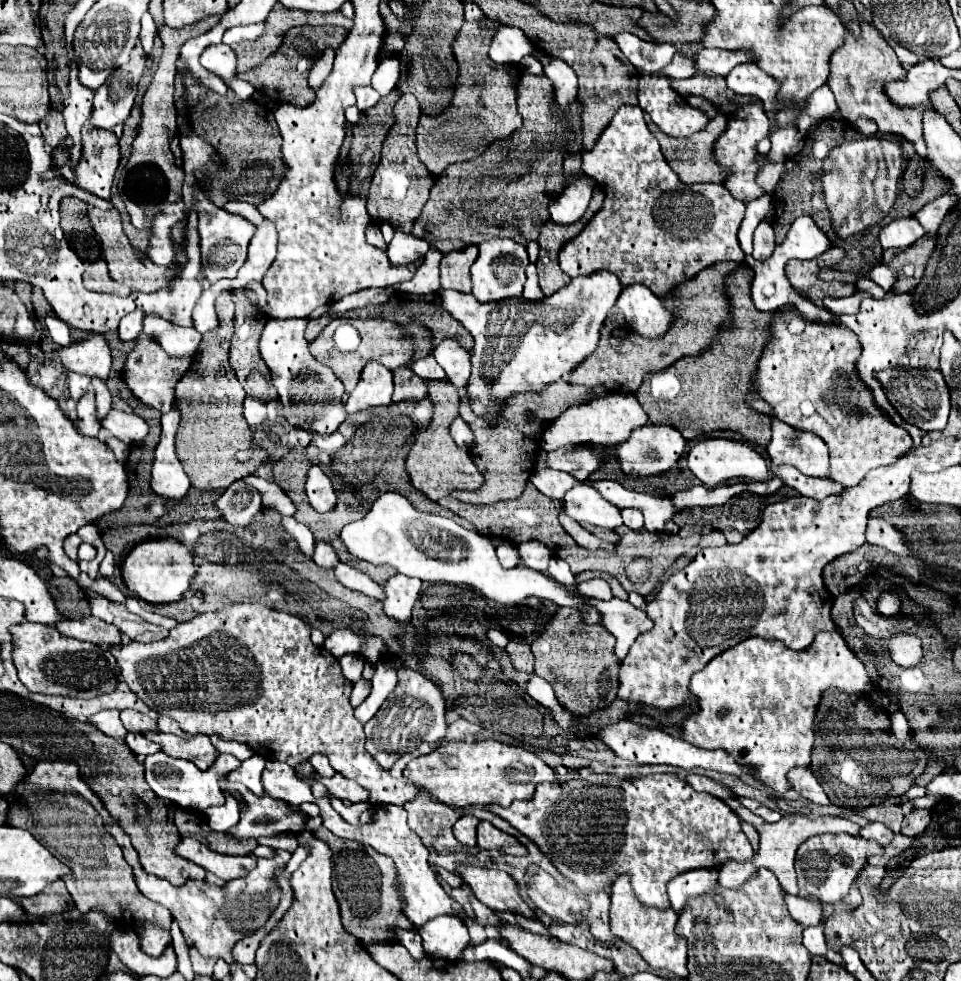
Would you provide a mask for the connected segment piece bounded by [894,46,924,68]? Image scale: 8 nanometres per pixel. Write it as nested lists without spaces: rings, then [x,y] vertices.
[[[896,46],[894,48],[896,50],[896,54],[898,54],[898,60],[908,68],[908,66],[912,66],[912,64],[918,64],[918,62],[922,62],[924,58],[920,58],[920,56],[916,56],[916,54],[912,54],[910,50],[902,50],[900,46]]]

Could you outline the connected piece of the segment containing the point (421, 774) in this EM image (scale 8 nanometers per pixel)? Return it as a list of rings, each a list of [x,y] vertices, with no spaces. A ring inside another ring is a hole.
[[[494,740],[448,742],[448,748],[440,746],[434,752],[412,760],[406,774],[410,782],[422,784],[434,800],[450,806],[452,810],[472,804],[510,806],[514,800],[532,800],[538,784],[556,780],[554,770],[536,754]]]

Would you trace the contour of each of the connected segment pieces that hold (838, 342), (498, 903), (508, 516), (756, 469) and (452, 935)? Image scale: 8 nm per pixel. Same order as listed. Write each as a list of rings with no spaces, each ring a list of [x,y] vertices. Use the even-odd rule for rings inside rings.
[[[788,308],[782,314],[774,314],[770,320],[770,342],[764,346],[762,356],[756,362],[756,370],[752,376],[752,384],[756,392],[772,404],[774,416],[786,422],[792,428],[814,432],[820,436],[830,448],[830,468],[832,480],[840,482],[842,486],[858,484],[868,470],[894,464],[902,454],[912,448],[912,438],[906,430],[894,426],[874,404],[872,392],[858,380],[854,372],[854,360],[858,358],[858,338],[842,324],[822,324],[822,322],[808,322],[806,330],[796,336],[788,332],[788,322],[792,316],[798,314],[796,308]]]
[[[458,864],[456,874],[472,888],[474,896],[494,908],[496,912],[514,912],[526,918],[534,918],[534,910],[520,898],[516,882],[502,870],[488,870],[468,864]]]
[[[530,482],[526,484],[526,490],[522,492],[520,498],[516,500],[506,500],[506,502],[498,502],[492,506],[474,506],[474,504],[464,504],[452,496],[446,496],[442,500],[438,500],[438,504],[446,510],[452,510],[456,516],[466,518],[468,522],[472,522],[476,526],[476,530],[484,536],[490,538],[502,538],[502,540],[514,540],[516,544],[528,542],[528,540],[540,540],[544,544],[552,544],[552,534],[556,532],[558,524],[558,512],[560,512],[560,500],[542,496],[542,492],[538,492]]]
[[[708,438],[708,440],[696,442],[688,454],[688,468],[706,486],[718,486],[720,482],[730,480],[730,478],[748,478],[754,482],[770,480],[770,470],[768,470],[766,460],[756,452],[756,448],[752,444],[722,440],[722,438]]]
[[[438,916],[424,924],[420,930],[422,940],[426,938],[432,946],[424,944],[428,956],[444,958],[444,960],[458,960],[460,954],[470,946],[468,928],[456,916]]]

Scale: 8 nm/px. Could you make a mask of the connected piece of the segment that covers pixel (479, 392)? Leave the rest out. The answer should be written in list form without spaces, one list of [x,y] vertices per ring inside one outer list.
[[[600,270],[588,276],[574,278],[566,288],[554,296],[544,298],[538,308],[556,314],[556,322],[544,322],[544,314],[538,310],[534,328],[534,304],[532,302],[478,302],[472,294],[440,290],[444,308],[470,332],[474,348],[470,354],[472,376],[468,380],[468,400],[476,416],[482,416],[488,424],[496,424],[498,410],[512,398],[524,392],[542,392],[552,382],[562,380],[576,366],[580,366],[590,352],[598,348],[600,328],[616,304],[622,292],[618,276]]]

